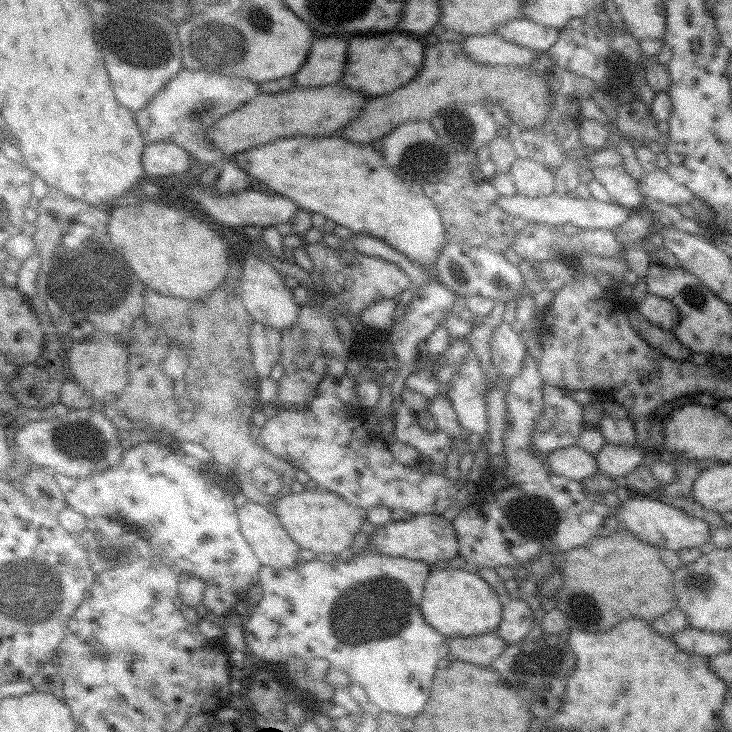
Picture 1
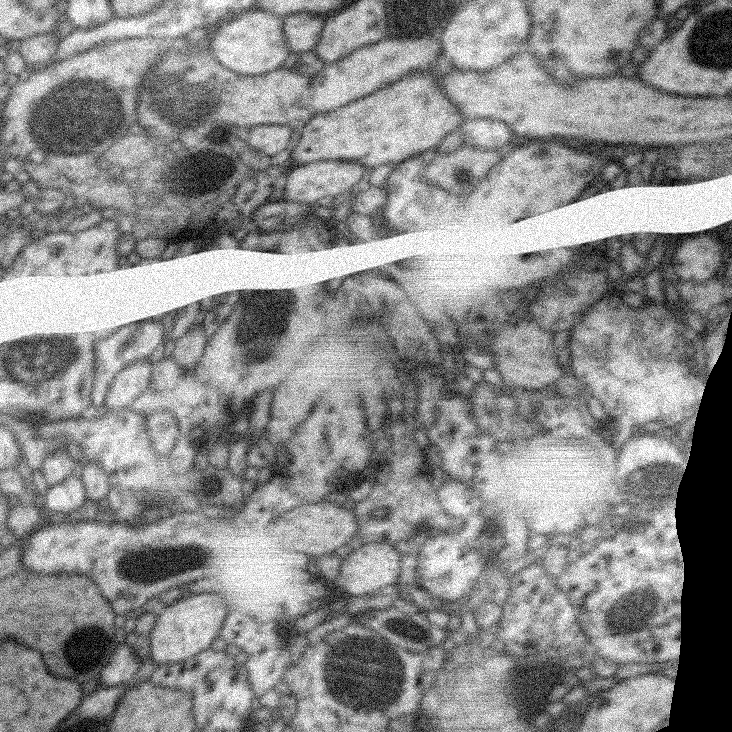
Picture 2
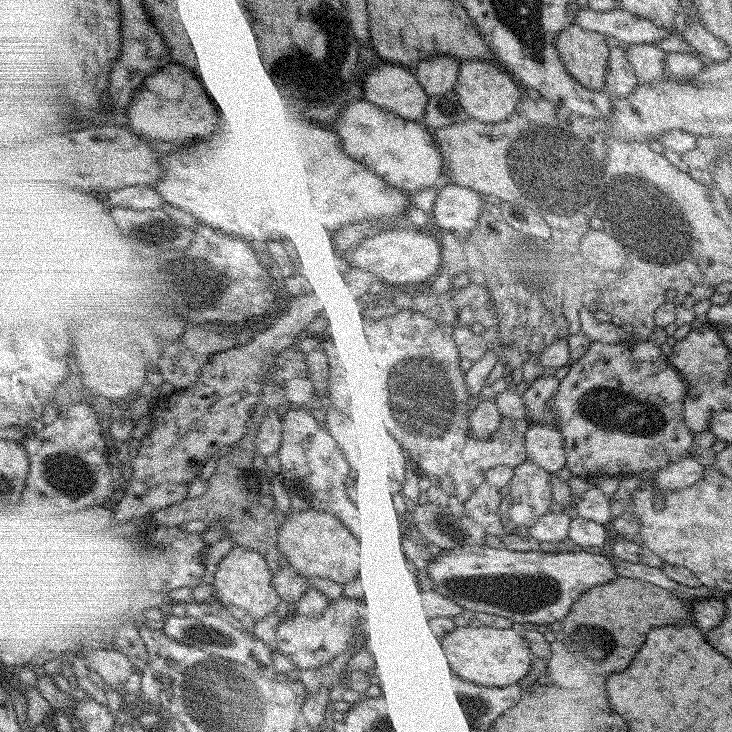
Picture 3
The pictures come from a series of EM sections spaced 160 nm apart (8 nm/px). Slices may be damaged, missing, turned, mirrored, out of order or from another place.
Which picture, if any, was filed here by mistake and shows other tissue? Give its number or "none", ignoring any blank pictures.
none

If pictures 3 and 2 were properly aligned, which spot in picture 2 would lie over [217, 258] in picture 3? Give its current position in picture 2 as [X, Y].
[418, 184]

